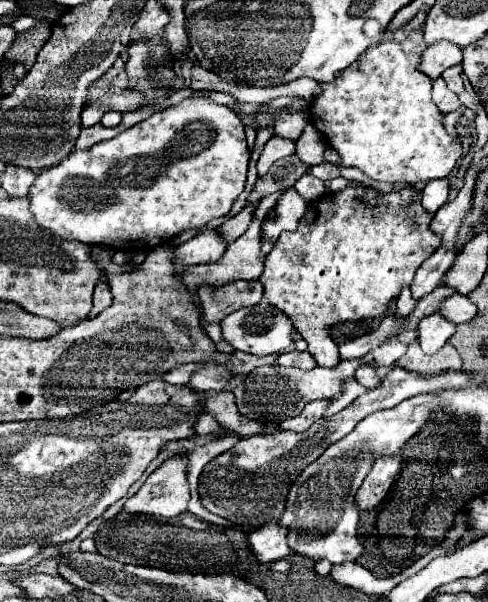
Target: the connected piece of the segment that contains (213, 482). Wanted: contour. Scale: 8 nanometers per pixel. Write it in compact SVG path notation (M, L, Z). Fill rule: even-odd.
M396 365L386 379L382 381L380 387L370 389L368 393L360 395L354 403L350 403L346 409L340 413L328 417L328 419L318 419L308 431L300 433L290 433L290 431L274 431L274 433L260 433L252 437L242 437L232 449L226 453L214 457L210 465L202 471L200 477L200 497L202 503L206 505L208 511L214 515L226 517L236 525L244 527L260 527L264 523L276 523L284 503L286 503L286 493L290 485L294 483L294 477L302 473L306 465L310 465L314 459L318 459L328 445L334 441L342 439L348 435L358 421L362 421L366 415L376 413L380 409L396 407L404 399L410 399L420 393L432 393L440 389L466 389L472 387L472 375L466 371L456 371L448 369L430 377L424 377L420 373L414 373L410 369L404 369Z

